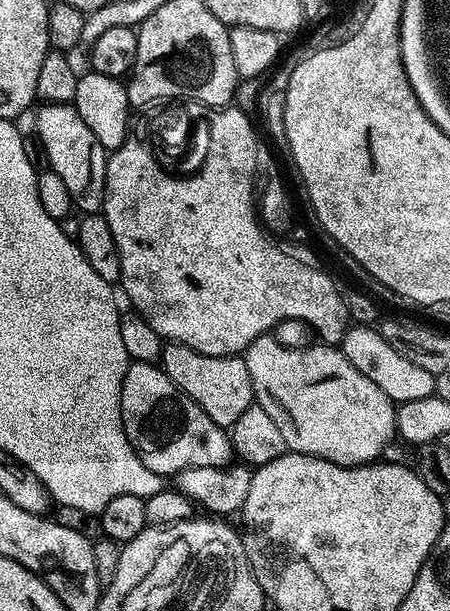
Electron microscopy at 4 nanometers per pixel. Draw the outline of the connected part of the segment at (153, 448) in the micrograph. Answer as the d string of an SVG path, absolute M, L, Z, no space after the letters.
M130 363L123 378L121 417L123 430L143 466L162 478L195 466L224 468L234 459L228 431L211 422L194 400L177 389L167 373L152 364Z

